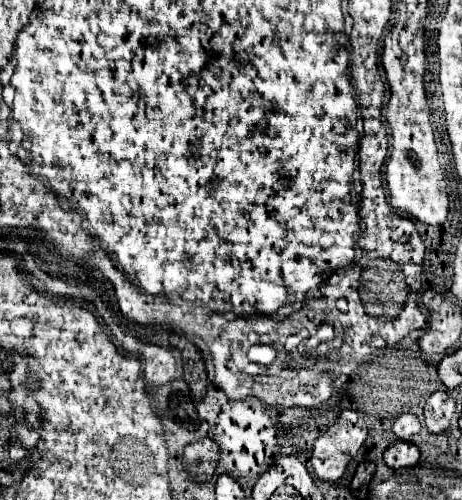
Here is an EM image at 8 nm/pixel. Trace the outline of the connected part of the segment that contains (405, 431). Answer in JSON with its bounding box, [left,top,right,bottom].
[393,414,421,440]

